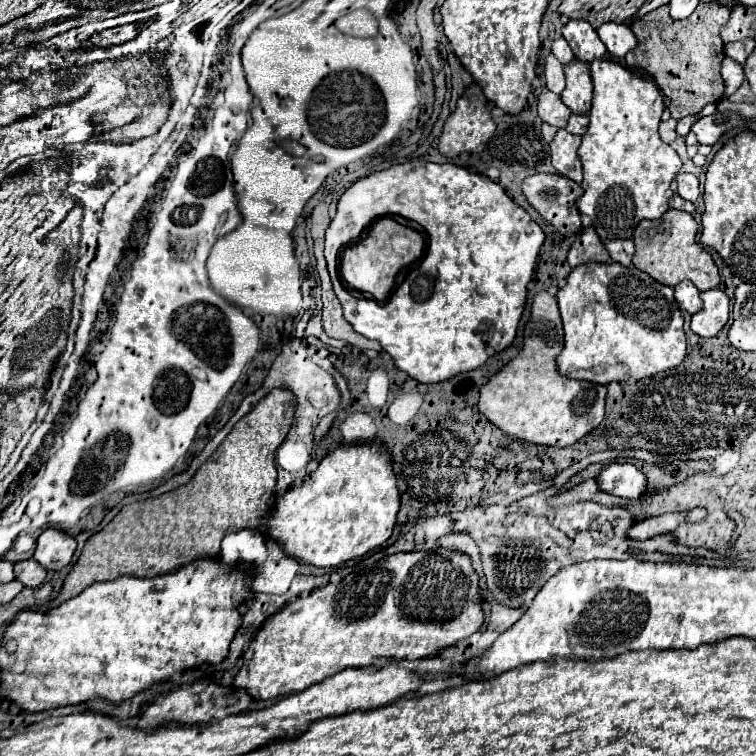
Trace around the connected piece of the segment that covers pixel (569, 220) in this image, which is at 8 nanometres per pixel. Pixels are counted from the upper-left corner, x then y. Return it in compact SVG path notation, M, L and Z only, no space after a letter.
M534 174L522 184L524 196L562 236L574 236L582 230L576 200L584 194L580 184L560 174Z

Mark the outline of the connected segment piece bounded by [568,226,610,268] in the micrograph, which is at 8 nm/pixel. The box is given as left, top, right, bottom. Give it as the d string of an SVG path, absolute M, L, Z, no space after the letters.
M588 226L578 236L578 240L572 244L568 252L568 264L572 268L580 266L582 262L610 262L610 254L604 248L600 236L596 236L596 230L592 226Z

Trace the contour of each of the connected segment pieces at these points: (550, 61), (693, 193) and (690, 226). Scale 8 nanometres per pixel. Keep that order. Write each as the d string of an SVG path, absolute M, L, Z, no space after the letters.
M550 54L546 58L544 76L546 76L546 88L548 90L552 90L554 94L564 92L564 66L560 64L560 60L554 54Z
M678 174L676 182L678 182L678 194L684 200L690 200L690 202L698 200L700 188L698 188L698 178L694 174Z
M668 210L658 220L642 220L634 230L634 266L646 274L650 274L654 280L676 286L682 280L694 282L698 290L712 290L720 284L718 268L712 260L712 254L706 252L700 244L696 244L696 232L698 224L692 218L692 214L682 210Z

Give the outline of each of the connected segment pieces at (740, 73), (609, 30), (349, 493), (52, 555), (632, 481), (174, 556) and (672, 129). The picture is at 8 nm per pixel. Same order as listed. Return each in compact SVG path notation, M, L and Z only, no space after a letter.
M726 56L724 58L724 62L722 62L722 76L724 76L724 82L726 82L726 96L730 96L730 94L734 94L736 92L736 88L744 82L744 68L742 68L742 64L740 62L736 62L736 60L732 60L730 56Z
M606 22L598 28L598 36L606 44L608 52L618 58L624 58L626 52L630 52L636 46L636 36L626 24Z
M370 444L340 446L320 462L318 470L312 472L306 482L296 488L290 488L288 492L276 498L276 512L266 522L266 534L284 544L284 550L292 558L300 562L310 562L312 566L334 568L350 558L362 556L368 550L384 544L392 534L398 508L400 500L396 476L392 472L388 452L384 452L382 448L376 450Z
M48 528L38 536L34 560L38 560L46 570L62 570L70 564L76 552L76 540L60 530Z
M610 464L604 468L598 476L598 484L604 492L628 498L628 500L638 500L638 496L644 496L648 492L648 482L646 476L634 466L634 464Z
M284 388L268 392L268 396L236 422L232 432L188 484L158 498L124 506L104 530L90 536L52 606L78 596L94 582L116 580L126 574L154 578L176 572L200 558L216 558L220 542L228 532L260 528L270 516L270 500L274 498L278 478L274 454L286 440L294 418L296 396Z
M670 118L670 120L666 120L666 122L662 122L660 124L660 138L664 140L664 142L674 142L676 140L676 120L674 118Z

